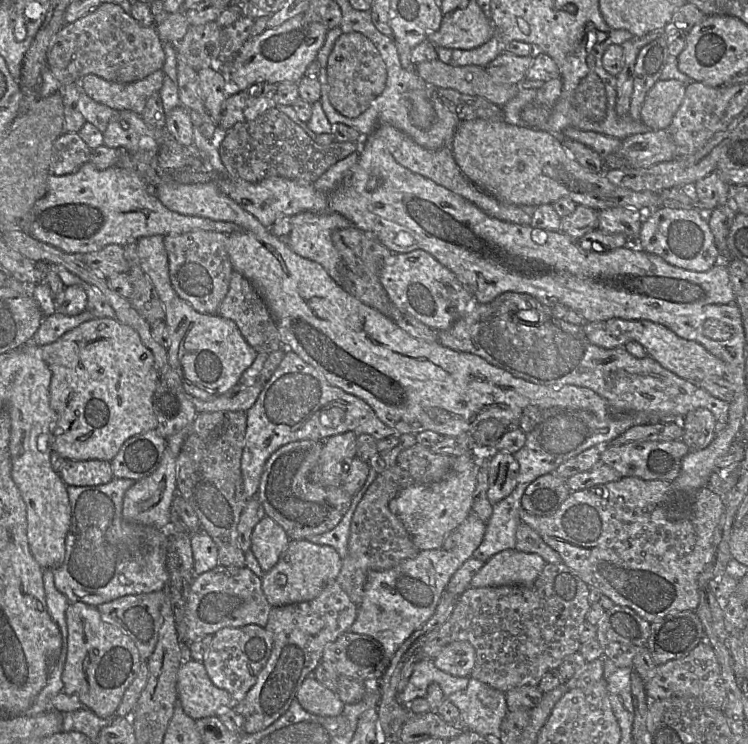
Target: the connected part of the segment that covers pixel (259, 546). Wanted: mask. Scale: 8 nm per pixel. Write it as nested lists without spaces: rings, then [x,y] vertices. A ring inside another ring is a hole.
[[[263,517],[256,524],[251,536],[251,550],[265,573],[277,564],[289,542],[284,529],[270,517]]]

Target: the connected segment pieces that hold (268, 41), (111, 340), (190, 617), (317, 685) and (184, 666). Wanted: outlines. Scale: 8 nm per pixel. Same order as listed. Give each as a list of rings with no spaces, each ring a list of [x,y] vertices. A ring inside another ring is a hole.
[[[300,14],[276,28],[267,28],[257,37],[249,38],[231,61],[231,72],[226,77],[225,84],[227,93],[236,94],[259,83],[298,83],[304,77],[308,66],[316,61],[328,30],[325,25],[309,22]]]
[[[94,318],[71,329],[50,344],[39,346],[27,342],[21,347],[35,347],[52,372],[49,399],[50,407],[57,414],[52,450],[65,459],[111,461],[128,438],[156,429],[153,397],[160,377],[152,351],[143,344],[131,326],[116,318]]]
[[[217,565],[214,569],[196,576],[190,585],[188,603],[185,610],[185,637],[183,643],[189,645],[207,635],[214,635],[225,627],[242,627],[249,624],[266,627],[272,606],[262,589],[262,579],[249,568],[226,567]]]
[[[308,677],[303,681],[296,700],[307,712],[323,717],[340,715],[345,705],[335,693],[314,677]]]
[[[186,658],[178,669],[177,698],[194,720],[217,716],[222,710],[234,707],[230,693],[213,683],[202,662],[191,658]]]

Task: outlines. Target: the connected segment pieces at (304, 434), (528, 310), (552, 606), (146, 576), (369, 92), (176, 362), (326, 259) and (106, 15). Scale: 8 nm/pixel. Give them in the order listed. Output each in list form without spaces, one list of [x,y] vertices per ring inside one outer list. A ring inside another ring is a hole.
[[[286,348],[285,355],[264,384],[255,403],[246,411],[247,427],[242,453],[243,489],[247,499],[257,497],[260,478],[268,458],[281,446],[298,440],[325,441],[330,436],[352,431],[381,440],[397,431],[383,423],[361,398],[327,382],[312,365]]]
[[[508,291],[500,294],[488,303],[480,303],[476,300],[469,305],[466,312],[448,329],[438,331],[437,341],[453,350],[469,352],[484,358],[487,362],[500,367],[515,377],[529,382],[551,387],[564,385],[577,385],[590,388],[603,397],[611,410],[605,418],[598,418],[592,412],[572,409],[569,407],[551,407],[541,409],[533,429],[526,433],[524,446],[513,453],[519,463],[517,485],[507,497],[493,505],[492,514],[487,522],[484,538],[473,556],[486,562],[493,555],[515,547],[516,530],[522,523],[520,518],[521,498],[536,478],[553,472],[560,464],[573,458],[584,450],[597,444],[609,443],[623,434],[633,425],[632,414],[638,412],[654,412],[666,416],[684,417],[687,413],[698,408],[709,410],[716,421],[727,423],[729,403],[713,397],[702,389],[697,383],[685,380],[647,356],[636,358],[628,353],[624,347],[606,349],[592,344],[582,327],[558,319],[553,316],[550,306],[547,306],[535,297],[527,293]]]
[[[563,562],[549,564],[531,585],[468,587],[458,598],[449,618],[436,630],[437,635],[421,648],[421,658],[432,660],[446,645],[468,641],[475,649],[476,660],[469,679],[478,680],[493,689],[507,693],[522,686],[537,686],[550,670],[581,646],[579,633],[589,610],[589,586]]]
[[[114,477],[98,486],[67,486],[71,508],[71,524],[66,537],[62,564],[54,569],[55,586],[70,603],[83,602],[97,607],[126,595],[151,593],[166,589],[170,580],[167,554],[170,544],[168,530],[126,521],[122,515],[123,498],[134,484],[130,478]]]
[[[358,32],[342,33],[334,43],[327,62],[328,98],[338,113],[348,118],[362,114],[385,89],[387,69],[375,45]]]
[[[153,235],[137,241],[140,265],[156,288],[165,308],[169,334],[168,362],[179,374],[184,390],[202,400],[211,400],[239,383],[240,377],[255,360],[258,352],[252,348],[237,324],[218,314],[201,313],[174,290],[170,277],[164,236]]]
[[[300,212],[290,217],[291,231],[280,239],[285,242],[296,254],[320,264],[328,275],[340,285],[345,263],[333,244],[332,233],[336,229],[350,227],[351,222],[336,212]]]
[[[104,3],[93,12],[65,24],[56,34],[47,56],[47,67],[61,85],[81,83],[81,79],[93,74],[107,81],[130,83],[140,81],[151,73],[160,70],[164,65],[163,42],[159,38],[154,26],[140,25],[130,14],[126,13],[118,4]]]

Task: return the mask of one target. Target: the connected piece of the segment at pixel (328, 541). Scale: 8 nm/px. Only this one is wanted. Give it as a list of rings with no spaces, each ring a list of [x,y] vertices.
[[[370,467],[364,485],[354,496],[352,496],[351,505],[348,511],[345,513],[335,528],[323,534],[308,536],[305,538],[305,540],[308,540],[312,543],[329,545],[333,547],[338,552],[340,558],[343,560],[348,554],[348,541],[350,536],[350,525],[352,517],[363,495],[374,481],[376,476],[377,473]]]

